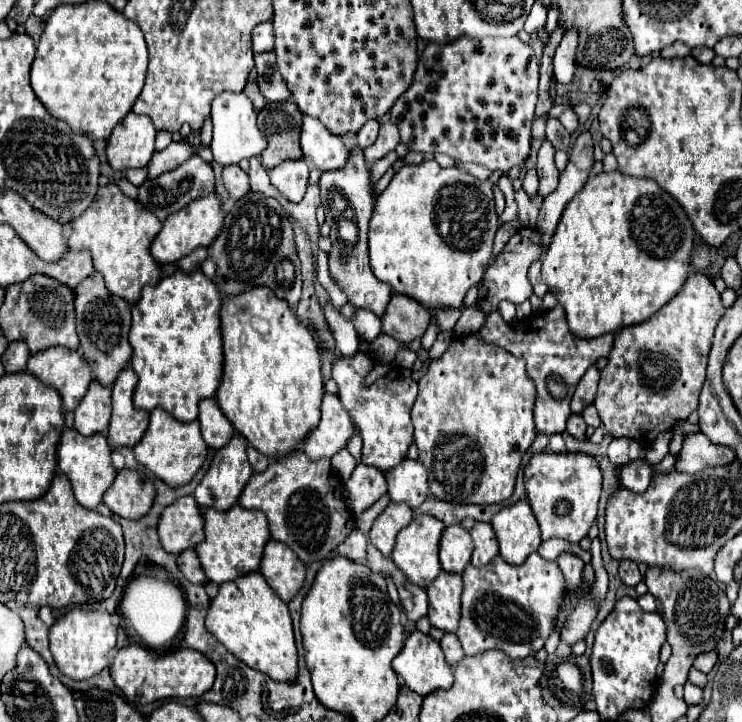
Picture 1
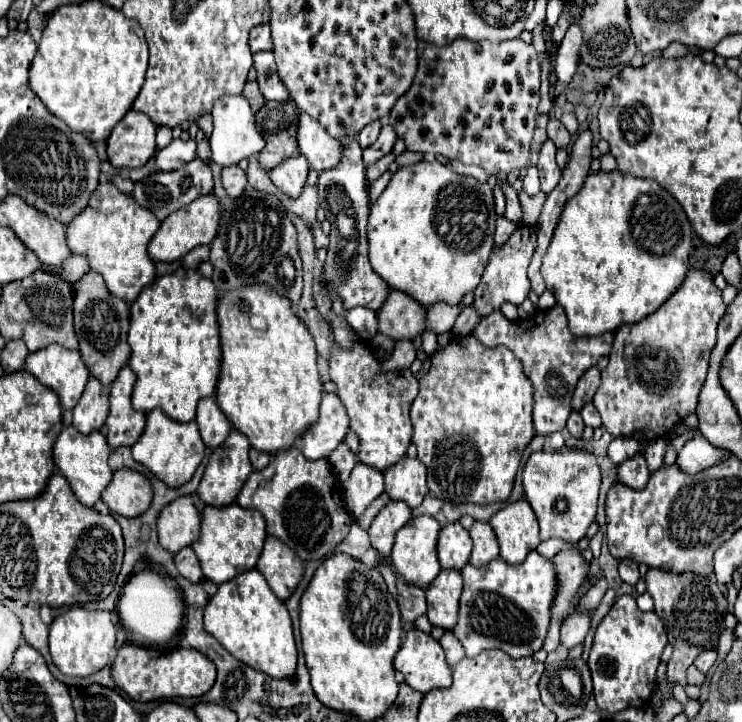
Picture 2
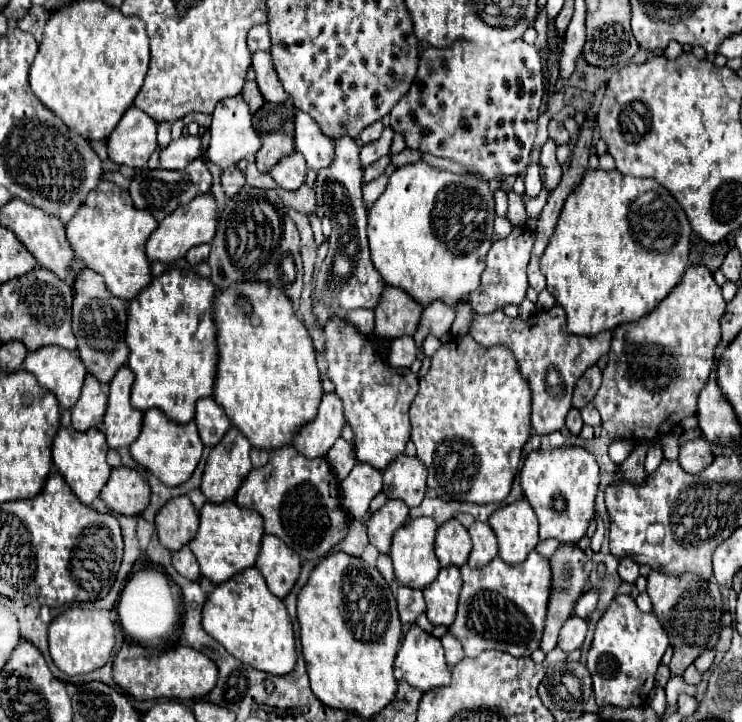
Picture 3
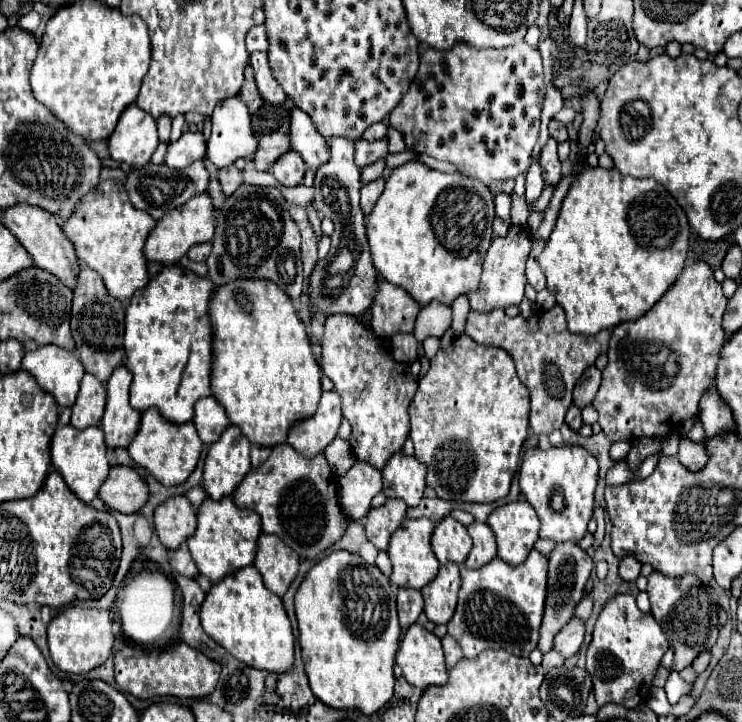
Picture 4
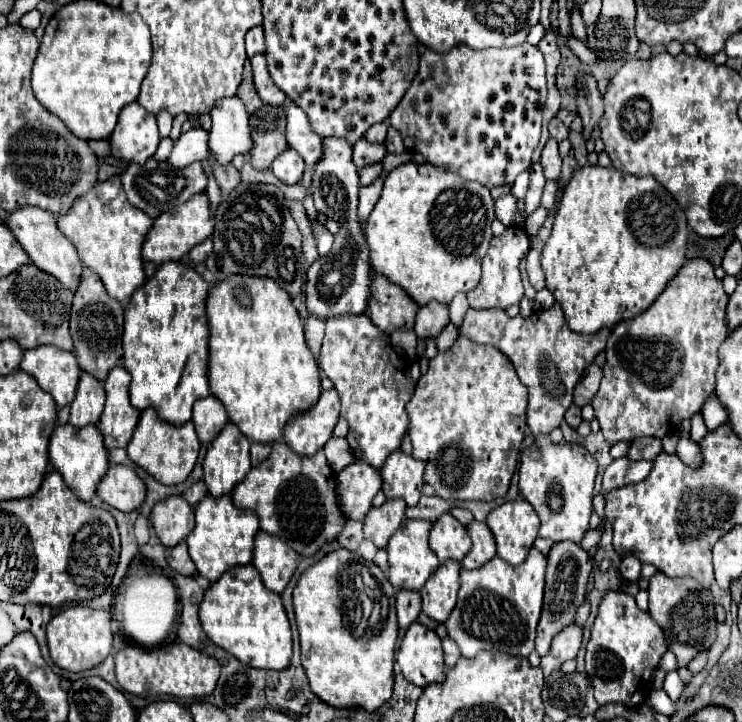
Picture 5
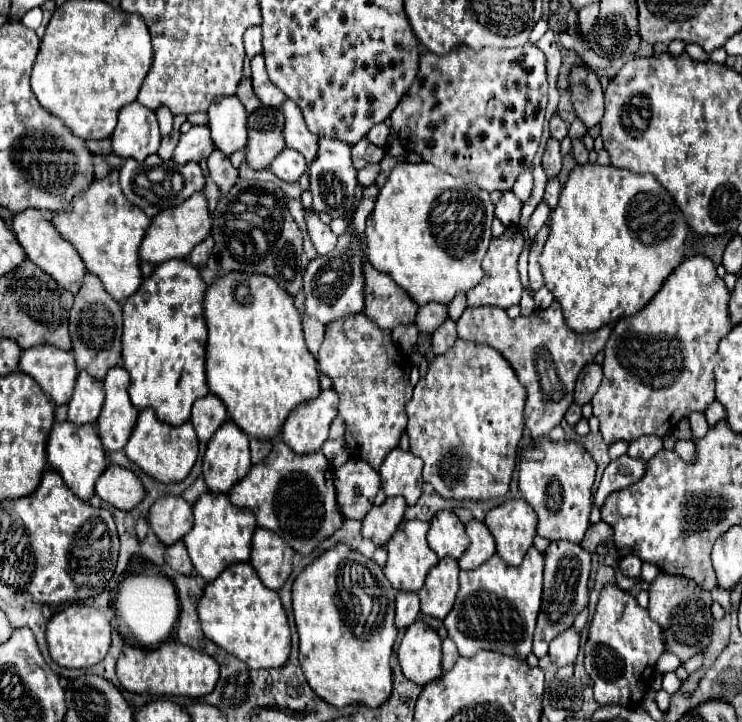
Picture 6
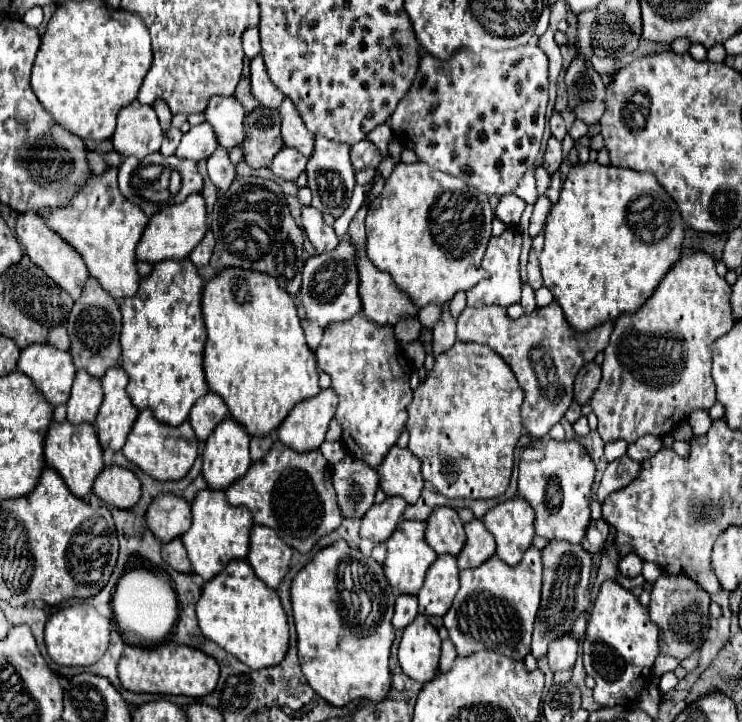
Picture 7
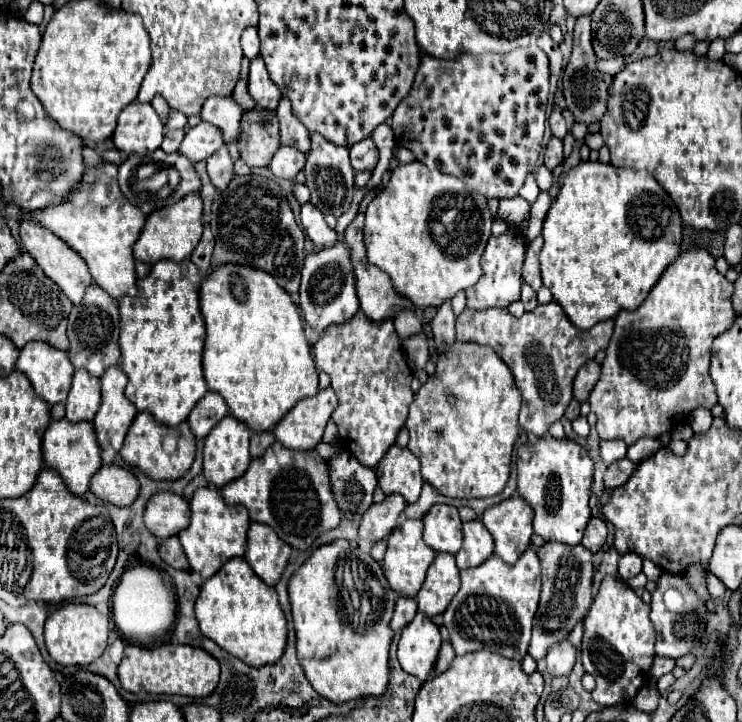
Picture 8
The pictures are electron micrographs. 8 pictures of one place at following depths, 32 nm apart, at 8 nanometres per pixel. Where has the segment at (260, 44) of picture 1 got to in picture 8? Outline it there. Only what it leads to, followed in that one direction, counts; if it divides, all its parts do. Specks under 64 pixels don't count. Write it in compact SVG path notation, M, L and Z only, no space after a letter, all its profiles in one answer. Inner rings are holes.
M246 28L242 32L242 50L244 50L244 56L250 60L260 54L260 42L258 42L256 28Z

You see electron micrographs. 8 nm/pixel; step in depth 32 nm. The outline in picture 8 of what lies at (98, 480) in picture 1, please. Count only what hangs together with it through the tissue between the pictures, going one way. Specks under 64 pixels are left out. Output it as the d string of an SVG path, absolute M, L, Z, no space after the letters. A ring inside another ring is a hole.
M52 420L42 440L42 452L44 452L44 464L48 468L54 468L62 476L64 484L76 496L84 496L90 490L90 478L102 466L100 446L94 434L94 426L90 422L68 424L68 420Z

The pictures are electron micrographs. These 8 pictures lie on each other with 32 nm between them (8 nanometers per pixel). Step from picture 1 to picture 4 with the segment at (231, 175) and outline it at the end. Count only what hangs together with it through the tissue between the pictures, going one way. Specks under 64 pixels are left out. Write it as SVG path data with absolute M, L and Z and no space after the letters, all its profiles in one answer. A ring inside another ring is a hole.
M236 166L222 168L222 170L218 172L218 178L220 178L222 190L224 190L226 196L232 196L232 192L236 192L238 186L244 182L244 180L242 180L242 172L240 172Z

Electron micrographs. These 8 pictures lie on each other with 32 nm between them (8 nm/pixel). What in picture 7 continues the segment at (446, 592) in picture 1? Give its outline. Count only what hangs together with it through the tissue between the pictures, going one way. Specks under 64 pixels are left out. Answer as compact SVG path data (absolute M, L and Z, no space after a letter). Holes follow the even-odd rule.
M438 556L436 564L426 574L426 582L418 592L420 614L424 616L444 616L452 606L458 592L458 566L452 556Z

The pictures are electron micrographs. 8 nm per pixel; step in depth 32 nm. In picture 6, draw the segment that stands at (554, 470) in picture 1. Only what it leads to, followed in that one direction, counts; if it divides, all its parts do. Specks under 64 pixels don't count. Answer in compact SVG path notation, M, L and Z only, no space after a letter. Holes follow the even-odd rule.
M546 442L538 446L538 460L520 462L520 494L538 514L538 536L548 540L570 540L580 544L590 526L592 484L596 462L578 442Z

